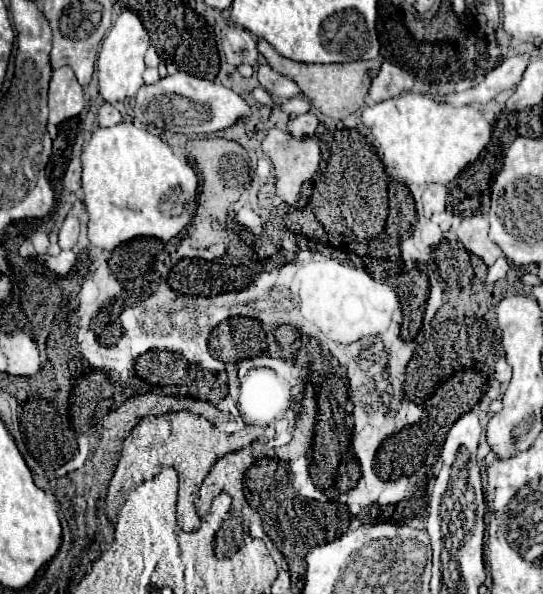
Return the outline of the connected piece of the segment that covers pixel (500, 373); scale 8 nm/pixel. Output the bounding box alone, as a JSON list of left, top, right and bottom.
[495,357,511,383]

